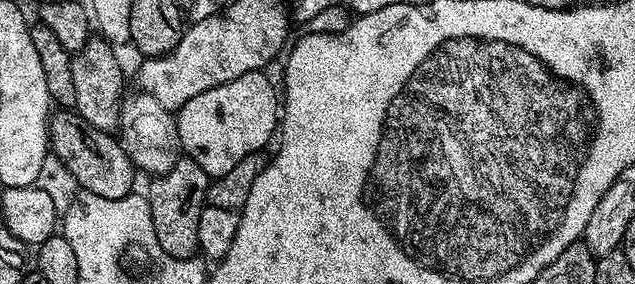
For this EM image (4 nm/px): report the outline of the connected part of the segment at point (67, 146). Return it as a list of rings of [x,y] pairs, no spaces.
[[[59,110],[49,120],[49,148],[54,159],[56,156],[67,167],[68,174],[80,184],[83,192],[114,200],[132,195],[137,169],[111,132],[103,132],[83,123],[78,115]]]

